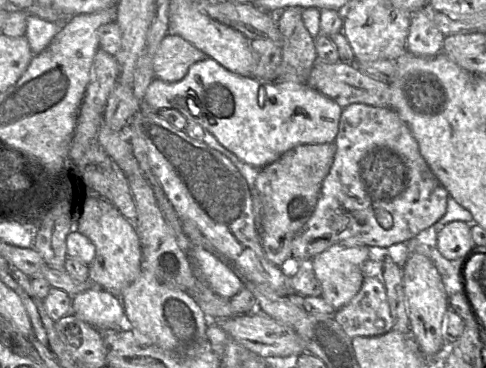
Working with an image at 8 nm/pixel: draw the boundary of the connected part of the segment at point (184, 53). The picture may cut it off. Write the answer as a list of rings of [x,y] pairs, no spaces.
[[[168,33],[153,56],[155,78],[165,82],[179,81],[191,65],[207,57],[181,36]]]

